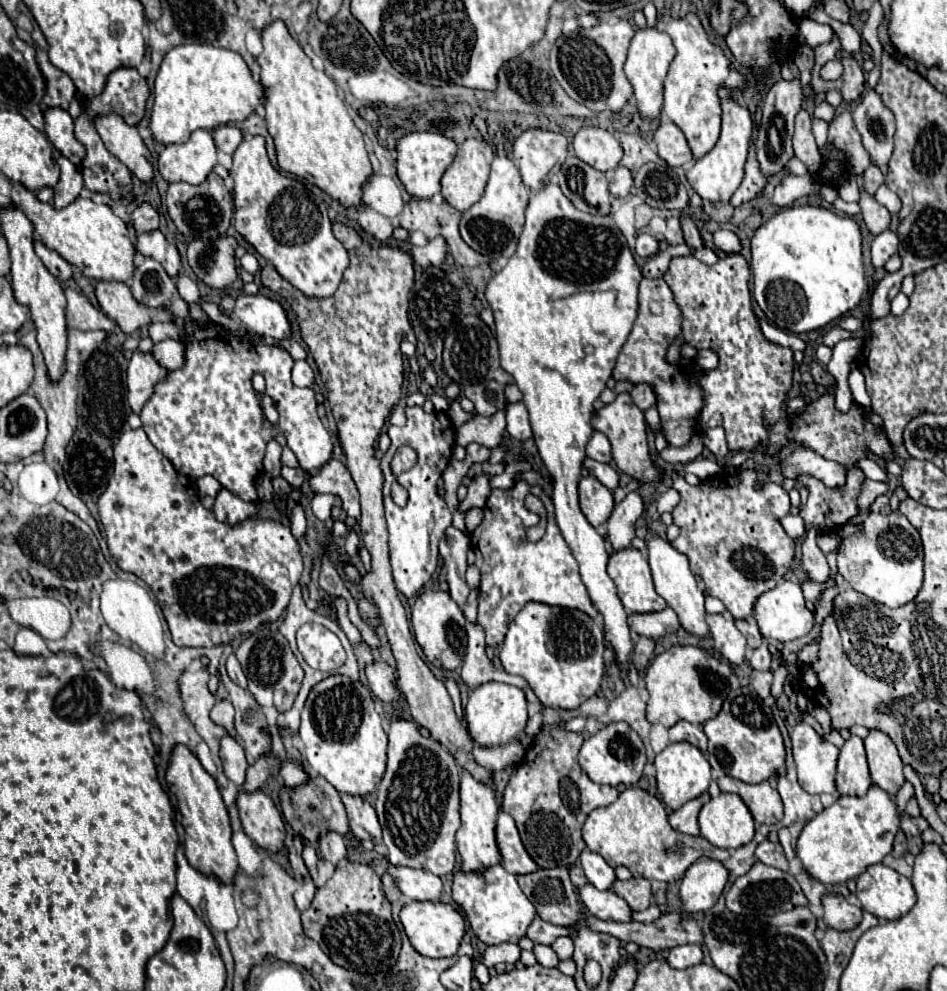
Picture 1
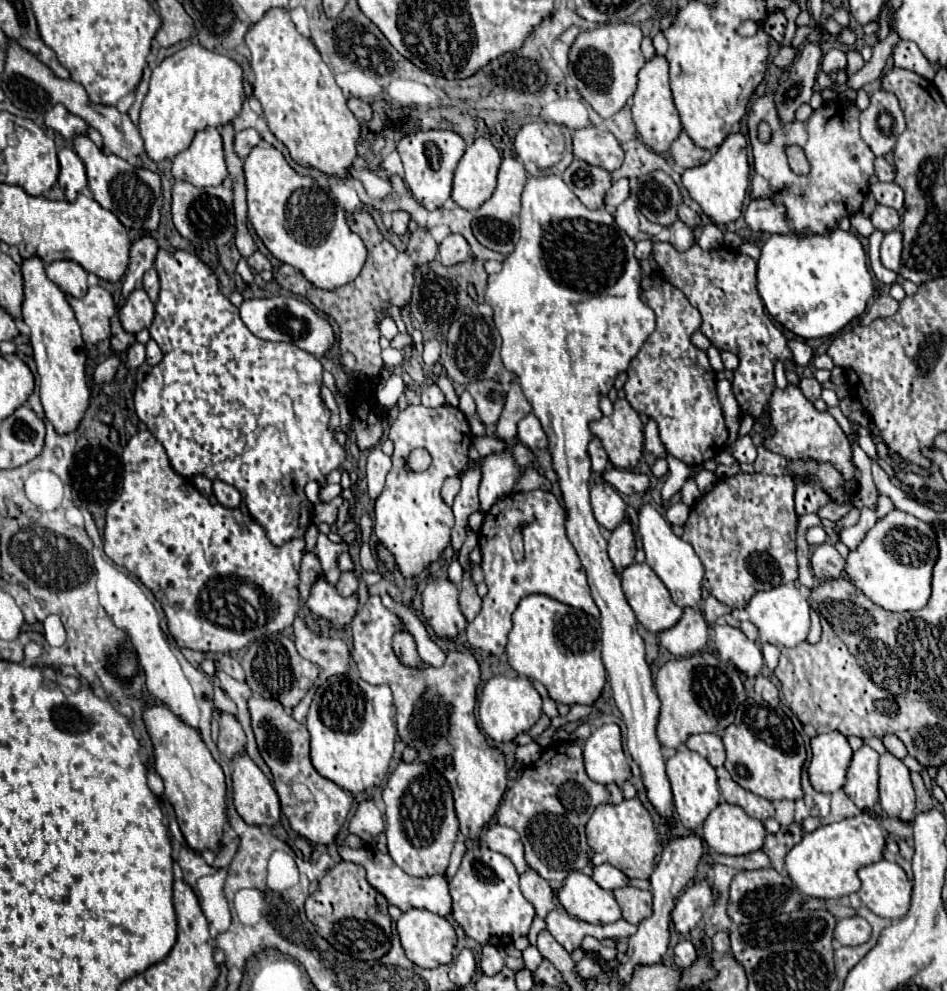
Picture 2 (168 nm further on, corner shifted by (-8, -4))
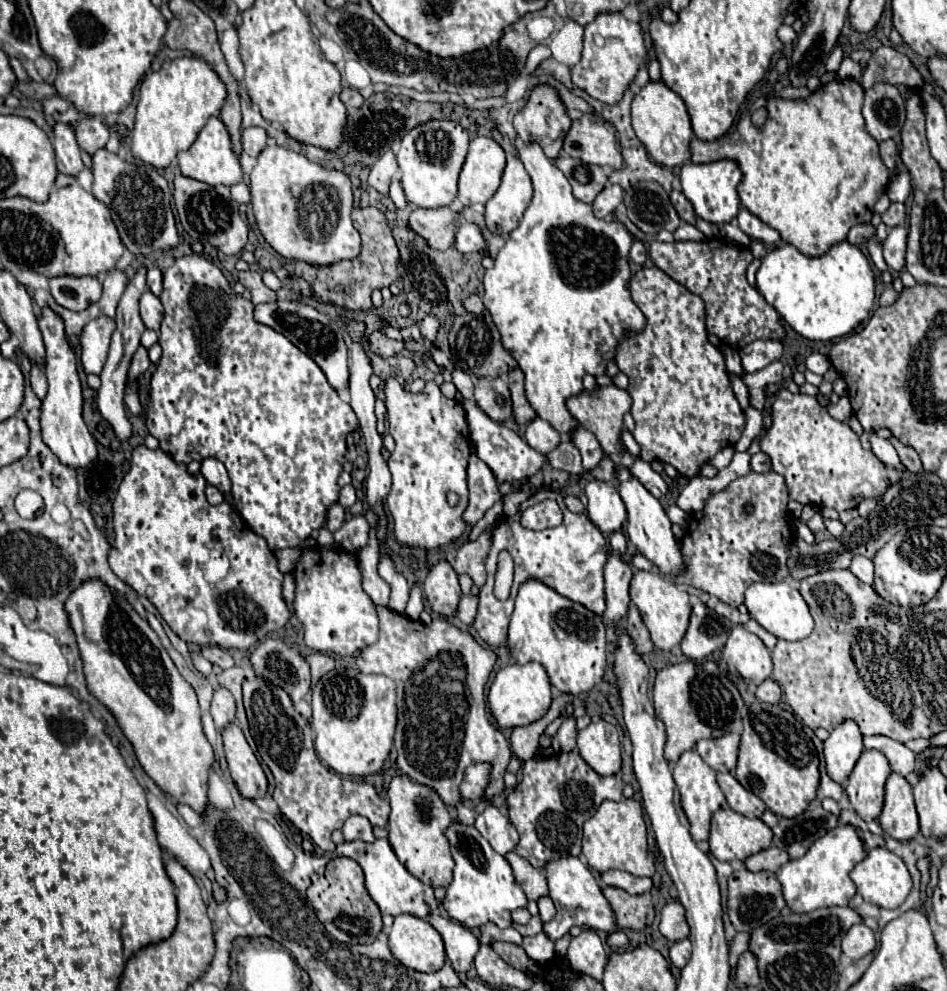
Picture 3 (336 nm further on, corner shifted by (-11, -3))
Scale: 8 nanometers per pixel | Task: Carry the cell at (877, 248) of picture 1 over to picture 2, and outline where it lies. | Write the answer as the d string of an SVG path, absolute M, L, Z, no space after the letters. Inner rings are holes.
M891 230L885 234L881 242L881 264L893 272L897 272L901 264L901 240L903 240L901 232Z

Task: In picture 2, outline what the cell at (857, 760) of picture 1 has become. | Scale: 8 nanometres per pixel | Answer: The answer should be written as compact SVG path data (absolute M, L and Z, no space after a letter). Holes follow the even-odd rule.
M861 746L851 760L847 770L847 782L843 786L849 800L859 810L871 810L877 800L877 780L879 780L879 754L871 746Z

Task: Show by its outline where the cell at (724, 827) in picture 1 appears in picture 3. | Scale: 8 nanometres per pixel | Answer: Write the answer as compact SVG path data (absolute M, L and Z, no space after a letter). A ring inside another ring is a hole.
M726 807L714 813L708 841L716 859L744 861L772 845L772 831L762 819L750 819Z

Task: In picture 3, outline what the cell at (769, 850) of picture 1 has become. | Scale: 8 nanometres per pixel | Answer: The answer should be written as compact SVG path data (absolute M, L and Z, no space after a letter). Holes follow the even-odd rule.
M812 801L808 809L792 819L780 817L778 825L772 829L774 845L790 855L790 859L802 857L814 839L822 837L830 827L836 827L836 817L826 813L818 801Z

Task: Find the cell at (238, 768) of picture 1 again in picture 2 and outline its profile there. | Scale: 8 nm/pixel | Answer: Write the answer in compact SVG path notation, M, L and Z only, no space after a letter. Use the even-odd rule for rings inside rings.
M221 712L219 716L219 740L217 740L219 750L223 750L227 754L227 758L231 760L235 754L245 750L245 732L241 728L241 724L237 722L237 718L233 714Z

